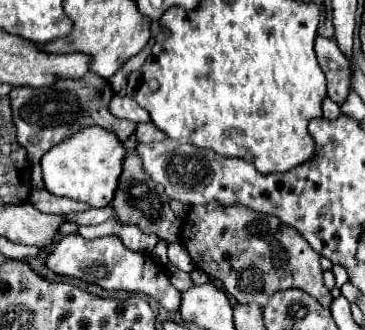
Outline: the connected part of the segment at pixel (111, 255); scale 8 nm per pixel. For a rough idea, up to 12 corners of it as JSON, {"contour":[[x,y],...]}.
{"contour":[[66,235],[44,265],[108,291],[144,293],[168,311],[180,291],[160,263],[114,235]]}

